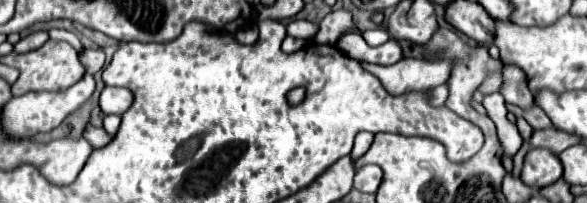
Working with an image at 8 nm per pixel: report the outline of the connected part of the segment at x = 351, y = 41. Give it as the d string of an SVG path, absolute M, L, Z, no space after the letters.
M348 32L348 34L344 34L344 36L338 40L338 46L340 46L340 50L344 50L348 56L354 54L354 56L358 56L360 60L370 60L372 48L366 44L366 40L362 38L362 34L358 34L358 32Z

